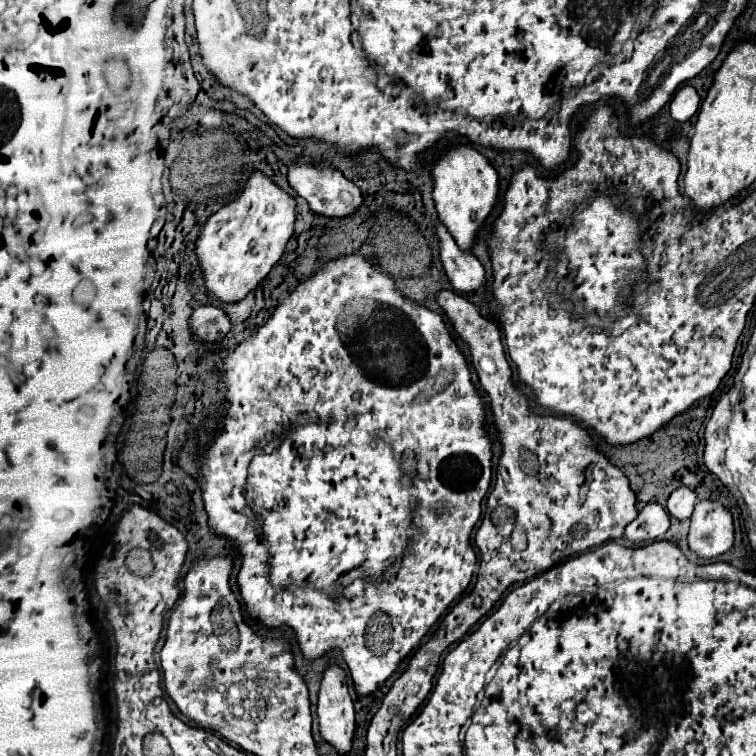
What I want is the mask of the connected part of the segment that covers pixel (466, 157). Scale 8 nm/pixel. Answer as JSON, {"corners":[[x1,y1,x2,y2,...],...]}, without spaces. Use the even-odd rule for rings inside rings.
{"corners":[[458,145,452,149,446,149,444,153,436,155,432,161,432,177,434,177,434,201,440,215,440,221,446,225,448,233,454,237,454,241,464,249,472,251,474,239,482,227,482,223,492,213,496,201,498,201,498,173,496,169,486,161,484,155,480,155,470,145]]}

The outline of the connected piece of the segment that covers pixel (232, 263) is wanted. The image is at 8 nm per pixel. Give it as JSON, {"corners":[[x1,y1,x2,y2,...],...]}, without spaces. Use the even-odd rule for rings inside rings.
{"corners":[[252,171,244,193,240,193,240,197,224,205,214,215,210,215,206,225,200,231,200,237,196,243,196,255,200,259,208,293,216,295,224,303,234,303,234,301,244,299,250,291,254,291,256,285,270,273,272,265,284,253,284,247,294,231,294,221,296,221,294,209,296,209,296,199,292,199,284,189,274,185,266,175]]}

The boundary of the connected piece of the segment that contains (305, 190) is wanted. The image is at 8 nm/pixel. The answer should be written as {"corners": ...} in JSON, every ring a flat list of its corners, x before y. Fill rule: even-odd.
{"corners":[[298,159,290,169,288,169,288,183,290,187,308,201,310,209,318,215,324,217,338,217,344,219,352,213,356,213,362,205,362,193,358,189,358,185,354,185,352,181,348,181,344,175,340,175,338,171,334,171,332,167,324,165,312,165,306,159]]}

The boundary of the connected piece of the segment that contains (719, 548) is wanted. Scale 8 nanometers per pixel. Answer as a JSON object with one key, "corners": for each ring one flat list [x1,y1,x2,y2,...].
{"corners":[[700,501,692,513,688,547,700,559,714,559,734,543,732,515,716,501]]}

